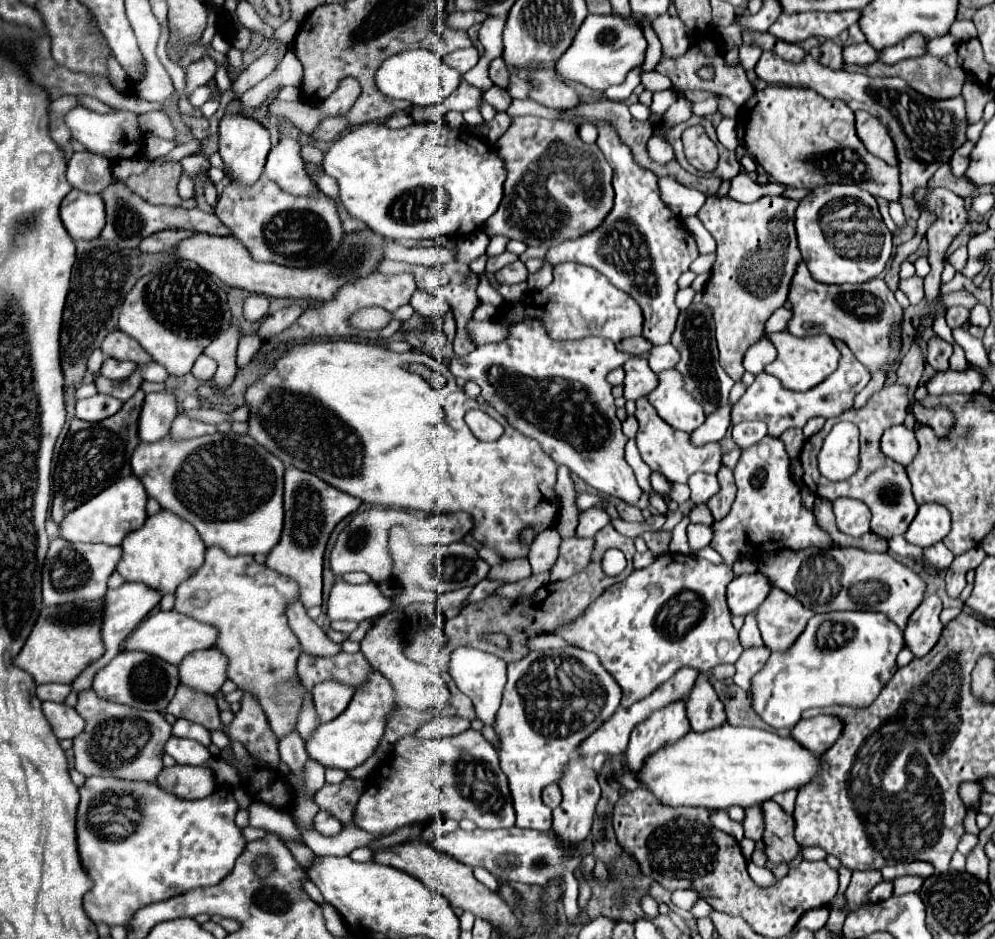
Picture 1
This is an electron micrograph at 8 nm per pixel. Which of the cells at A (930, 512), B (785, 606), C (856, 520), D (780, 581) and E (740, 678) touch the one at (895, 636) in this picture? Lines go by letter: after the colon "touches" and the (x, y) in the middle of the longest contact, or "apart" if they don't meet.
A: apart
B: touches (796, 638)
C: apart
D: touches (864, 610)
E: touches (757, 672)

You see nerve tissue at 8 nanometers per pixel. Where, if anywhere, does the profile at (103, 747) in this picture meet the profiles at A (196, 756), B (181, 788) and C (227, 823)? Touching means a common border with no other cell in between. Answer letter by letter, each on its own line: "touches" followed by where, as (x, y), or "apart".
A: touches (166, 742)
B: touches (158, 774)
C: touches (120, 778)

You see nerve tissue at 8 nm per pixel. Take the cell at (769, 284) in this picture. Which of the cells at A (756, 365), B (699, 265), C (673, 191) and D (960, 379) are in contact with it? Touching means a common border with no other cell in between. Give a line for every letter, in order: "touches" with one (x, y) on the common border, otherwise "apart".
A: touches (746, 350)
B: touches (713, 263)
C: touches (702, 206)
D: apart

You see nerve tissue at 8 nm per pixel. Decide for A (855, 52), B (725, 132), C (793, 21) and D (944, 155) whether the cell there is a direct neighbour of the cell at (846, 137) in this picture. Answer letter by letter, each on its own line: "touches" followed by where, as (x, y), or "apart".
A: apart
B: touches (736, 131)
C: apart
D: touches (815, 92)

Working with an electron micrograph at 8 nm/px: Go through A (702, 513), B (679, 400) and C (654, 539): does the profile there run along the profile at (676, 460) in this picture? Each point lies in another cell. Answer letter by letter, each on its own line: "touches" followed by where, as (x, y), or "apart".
A: apart
B: touches (663, 419)
C: apart

